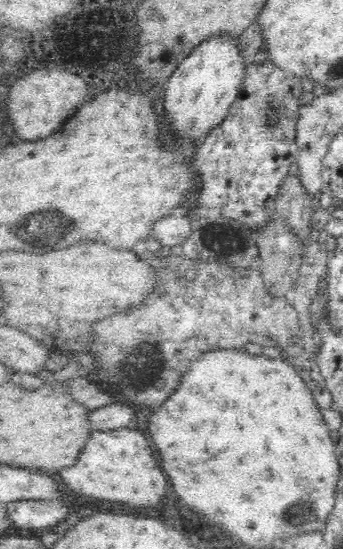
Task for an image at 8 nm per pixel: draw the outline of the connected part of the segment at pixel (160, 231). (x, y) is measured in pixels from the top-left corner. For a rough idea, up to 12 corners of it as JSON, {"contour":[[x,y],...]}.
{"contour":[[167,215],[152,238],[178,251],[191,238],[191,216]]}

